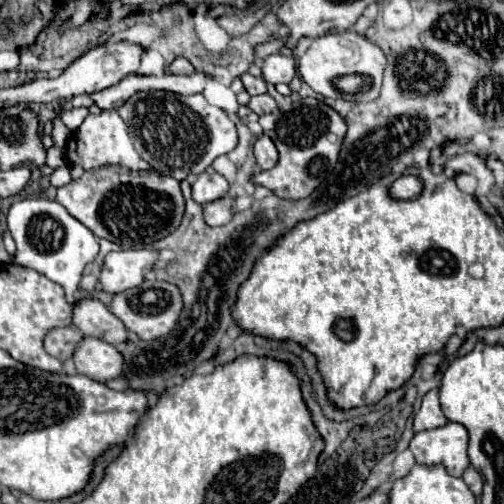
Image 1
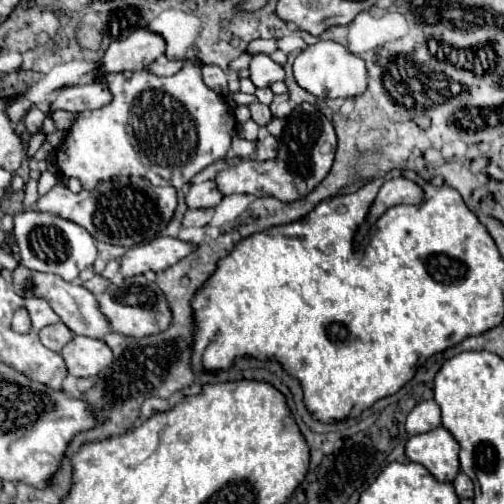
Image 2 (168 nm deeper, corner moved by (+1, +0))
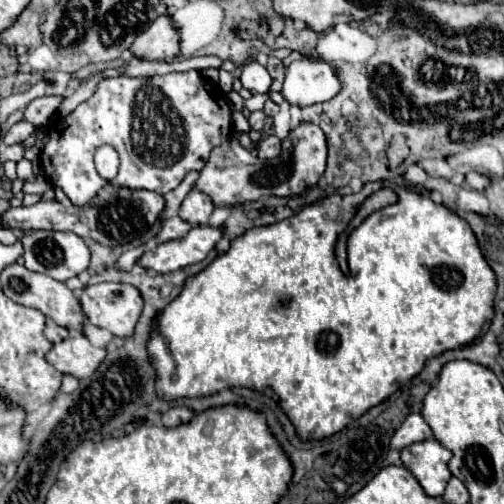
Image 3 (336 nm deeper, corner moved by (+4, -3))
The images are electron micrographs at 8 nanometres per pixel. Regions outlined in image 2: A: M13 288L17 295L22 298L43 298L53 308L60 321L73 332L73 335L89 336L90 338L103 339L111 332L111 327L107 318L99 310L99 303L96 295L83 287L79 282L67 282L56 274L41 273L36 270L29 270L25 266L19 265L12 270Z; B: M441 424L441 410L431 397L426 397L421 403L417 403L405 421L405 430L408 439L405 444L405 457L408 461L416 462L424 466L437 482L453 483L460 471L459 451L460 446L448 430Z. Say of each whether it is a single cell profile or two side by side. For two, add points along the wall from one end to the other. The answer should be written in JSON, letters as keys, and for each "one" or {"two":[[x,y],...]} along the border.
{"A":"one","B":{"two":[[439,425],[429,431],[408,437]]}}

